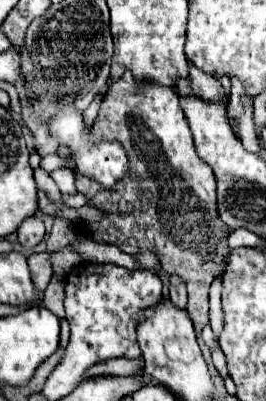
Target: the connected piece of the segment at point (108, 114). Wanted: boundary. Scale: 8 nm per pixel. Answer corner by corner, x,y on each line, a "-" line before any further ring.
125,72
123,78
113,82
109,88
99,116
95,118
95,138
119,140
123,142
129,158
131,158
131,174
135,178
127,178
127,182
119,182
119,186
111,190
103,190
103,186
95,182
87,182
87,178
77,176
77,192
89,198
91,206
97,206
107,212
107,218
97,224
83,224
79,230
97,242
109,242
119,246
127,254
137,254
139,250
151,250
159,256
159,262
167,274
179,276
189,292
187,312
193,320
197,332
209,322
209,286
213,278
225,268
227,256
227,236
225,224
217,218
217,198
215,198
215,176
211,166
207,166
193,148
193,134
187,126
185,114
179,106
179,96
173,88
155,84
151,80
137,80
131,72

